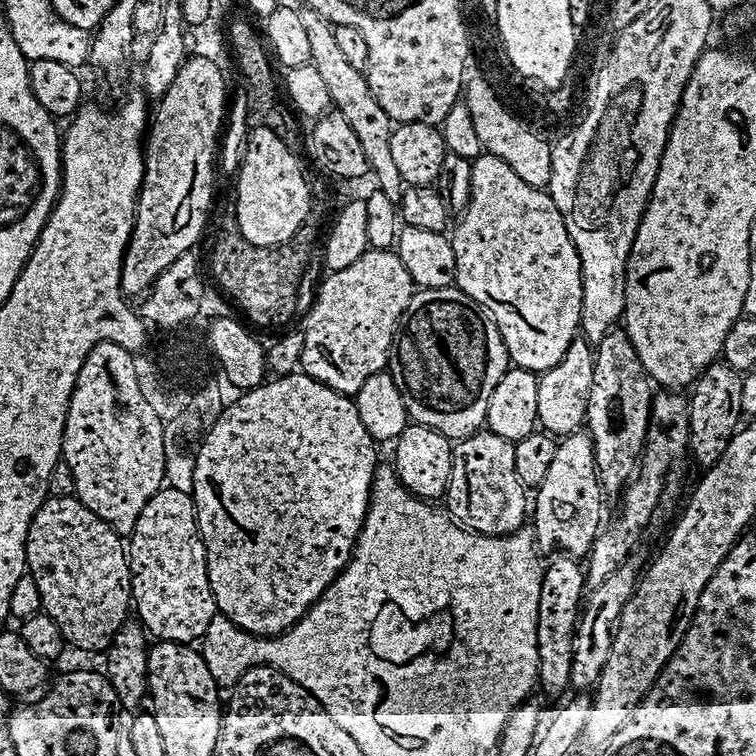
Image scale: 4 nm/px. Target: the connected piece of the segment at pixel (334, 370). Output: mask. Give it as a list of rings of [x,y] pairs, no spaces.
[[[374,248],[364,252],[358,258],[358,262],[350,262],[350,266],[346,266],[337,272],[328,272],[325,277],[325,280],[320,284],[320,289],[316,292],[316,301],[313,302],[312,309],[309,310],[308,317],[305,318],[304,325],[302,325],[304,341],[302,342],[300,368],[304,375],[314,378],[326,386],[330,386],[336,392],[343,394],[343,396],[355,397],[356,392],[362,390],[362,382],[366,382],[366,378],[370,378],[370,374],[378,374],[387,369],[388,357],[392,354],[392,339],[396,337],[396,326],[400,323],[400,316],[404,313],[406,306],[410,302],[414,285],[410,274],[406,270],[406,266],[402,262],[402,258],[396,255],[395,251],[387,248]]]

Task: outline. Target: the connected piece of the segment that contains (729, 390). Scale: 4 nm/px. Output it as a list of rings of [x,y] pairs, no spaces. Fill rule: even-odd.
[[[715,360],[708,364],[693,383],[694,392],[689,395],[688,407],[688,448],[702,468],[712,466],[719,460],[739,429],[744,416],[741,410],[743,385],[743,375],[723,360]]]

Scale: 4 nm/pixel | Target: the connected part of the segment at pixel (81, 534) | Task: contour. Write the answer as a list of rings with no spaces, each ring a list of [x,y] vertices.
[[[75,495],[71,496],[53,496],[45,499],[40,505],[40,509],[36,511],[36,515],[32,518],[32,524],[28,528],[28,540],[24,544],[24,559],[26,561],[26,572],[34,578],[34,582],[38,586],[38,594],[40,595],[40,603],[43,611],[47,612],[48,617],[56,623],[61,635],[69,645],[72,644],[76,648],[85,648],[88,652],[96,652],[107,649],[112,643],[113,636],[116,635],[118,629],[123,628],[130,616],[130,601],[132,598],[132,585],[128,574],[128,558],[126,555],[125,541],[117,534],[111,524],[102,522],[102,518],[98,518],[98,514],[91,512],[81,500],[77,500]]]

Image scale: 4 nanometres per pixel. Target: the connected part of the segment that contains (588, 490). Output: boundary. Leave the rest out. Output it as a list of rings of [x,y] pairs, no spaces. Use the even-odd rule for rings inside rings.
[[[581,430],[579,432],[572,432],[569,436],[563,437],[557,443],[554,450],[554,459],[550,461],[550,470],[546,470],[546,478],[542,478],[542,482],[535,489],[534,492],[534,516],[536,512],[536,528],[534,527],[534,539],[541,549],[556,548],[552,550],[559,550],[561,553],[567,554],[573,558],[587,557],[588,552],[592,548],[592,542],[596,537],[596,533],[602,527],[602,519],[600,520],[600,496],[602,497],[602,489],[600,486],[600,479],[596,476],[596,459],[594,458],[594,450],[592,449],[592,437],[588,435],[587,431]]]

